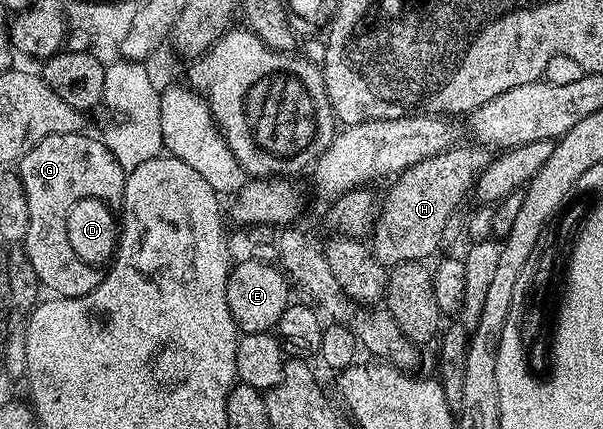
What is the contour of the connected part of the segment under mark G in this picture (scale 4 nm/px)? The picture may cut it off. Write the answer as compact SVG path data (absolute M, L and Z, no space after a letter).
M85 131L47 135L31 151L21 156L19 162L21 186L27 195L27 235L23 248L35 275L50 294L59 297L82 297L99 287L102 270L83 263L67 240L67 215L79 199L99 199L110 203L120 202L125 196L127 172L102 138L88 137Z

